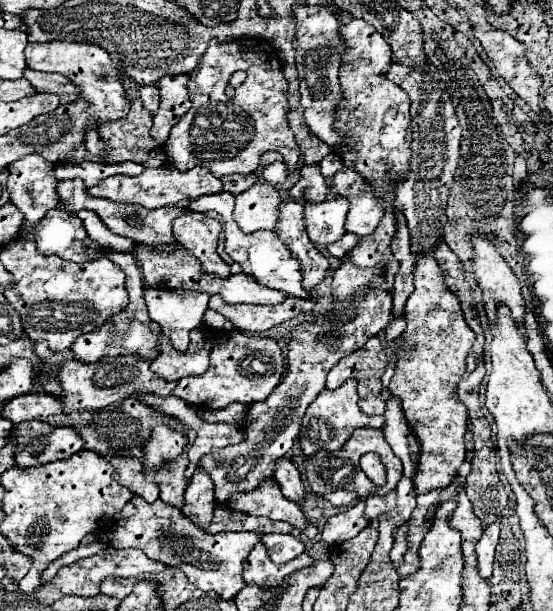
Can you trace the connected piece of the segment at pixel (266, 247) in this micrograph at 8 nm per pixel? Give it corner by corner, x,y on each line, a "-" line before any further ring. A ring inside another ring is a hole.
221,193
221,195
209,195
209,197
201,197
201,199
195,199
189,203
189,209
191,211
201,211
201,207
211,207
213,211
217,211
221,217
223,217
223,233
225,233
225,251
227,255
237,261
241,267
243,267
243,273
251,275
253,279
257,279
261,285
267,285
267,287
273,287
273,289
281,289
285,291
287,295
293,295
293,297
301,297
301,299
307,299
309,297
309,291
303,289
301,281
303,281
303,275
301,275
301,269
299,269
299,263
297,259
293,259
289,255
289,249
281,243
281,239
277,237
275,231
257,231
257,233
243,233
235,219
233,219
233,201
235,197
231,193

